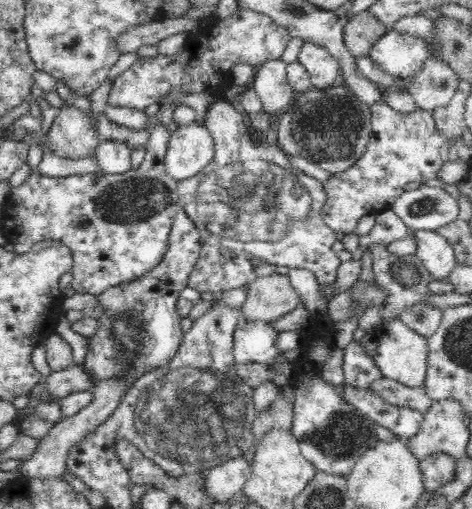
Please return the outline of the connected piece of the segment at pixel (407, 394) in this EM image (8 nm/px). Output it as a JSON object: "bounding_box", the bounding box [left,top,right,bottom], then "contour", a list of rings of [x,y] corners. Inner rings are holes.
{"bounding_box":[369,377,433,414],"contour":[[[383,377],[379,378],[377,382],[373,382],[369,389],[371,389],[372,394],[379,395],[386,403],[412,408],[421,414],[425,414],[433,404],[433,399],[425,393],[423,385],[410,387],[396,380]]]}

